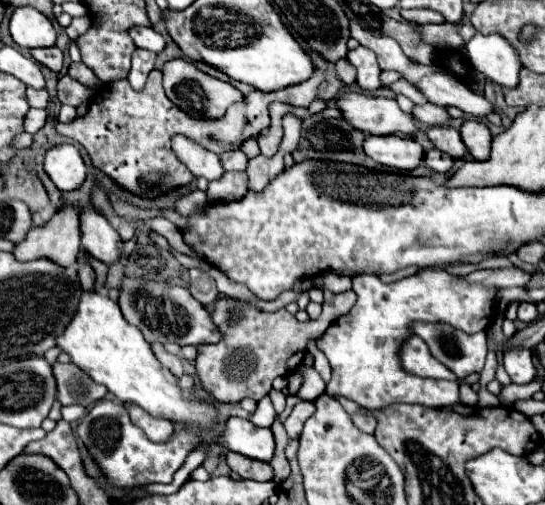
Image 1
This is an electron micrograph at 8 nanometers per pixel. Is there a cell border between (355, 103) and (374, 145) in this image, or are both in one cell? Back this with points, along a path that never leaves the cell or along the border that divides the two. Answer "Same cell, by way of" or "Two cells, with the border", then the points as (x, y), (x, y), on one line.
Two cells, with the border (366, 133), (379, 136), (396, 133), (404, 136), (412, 136)

